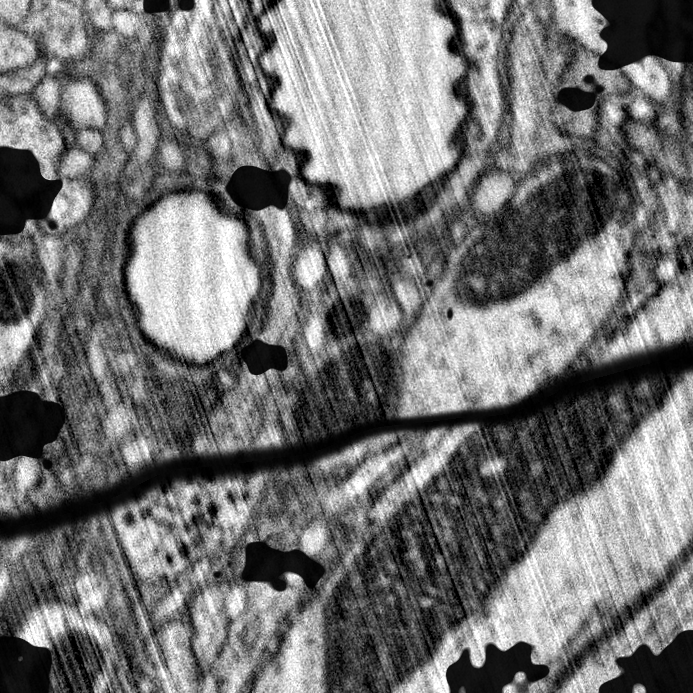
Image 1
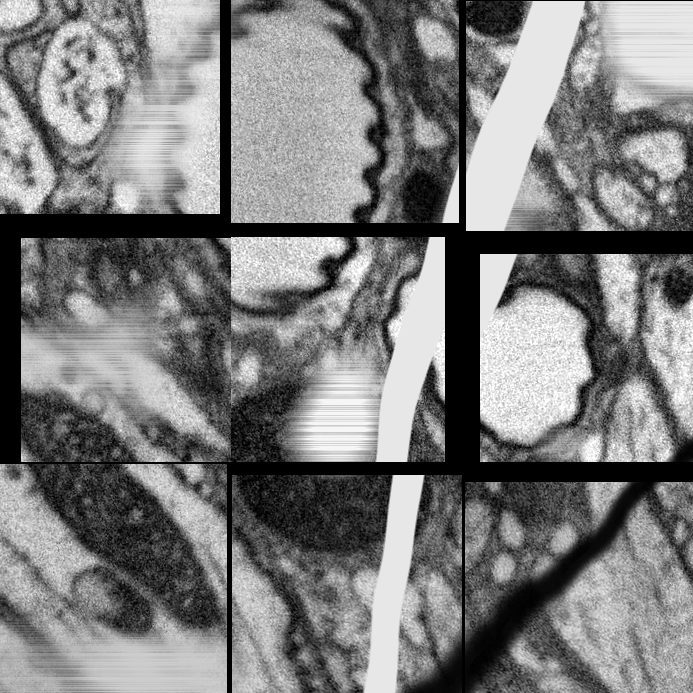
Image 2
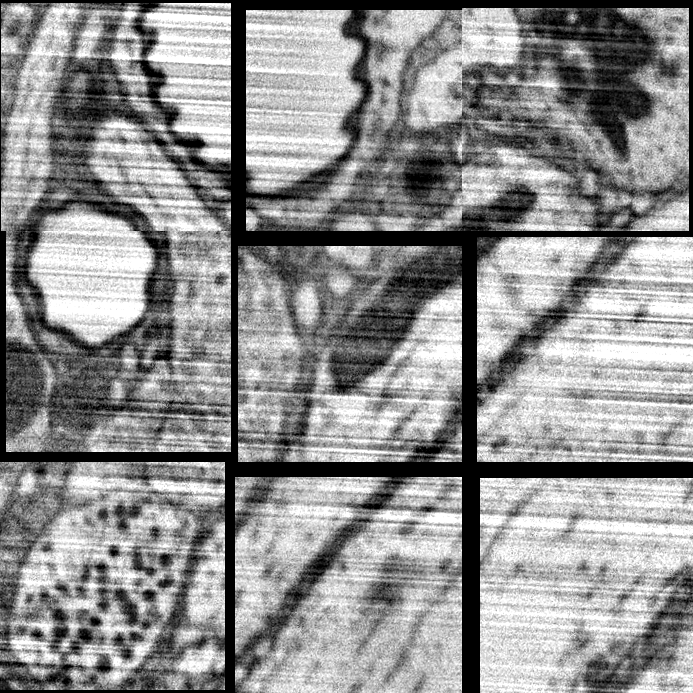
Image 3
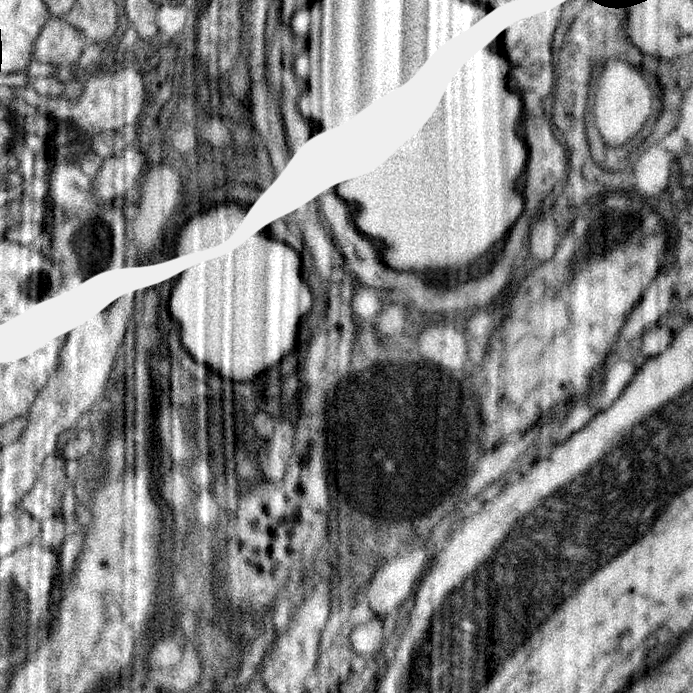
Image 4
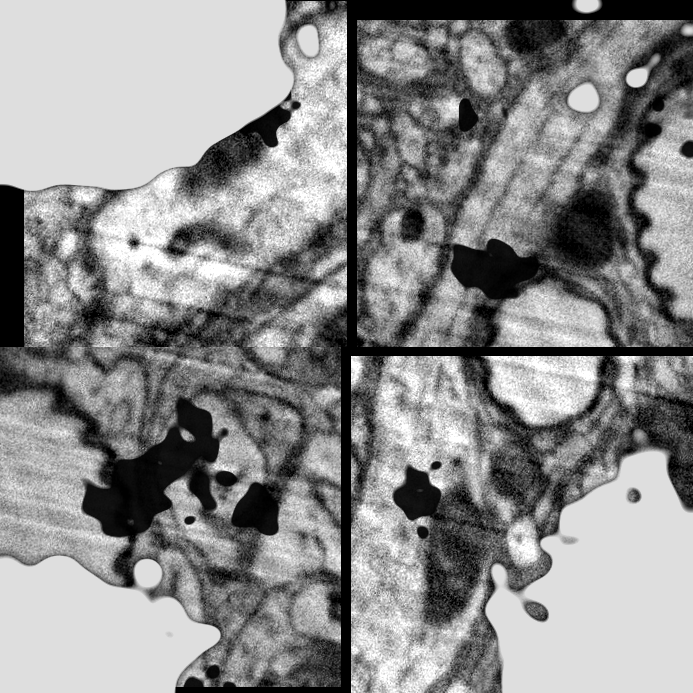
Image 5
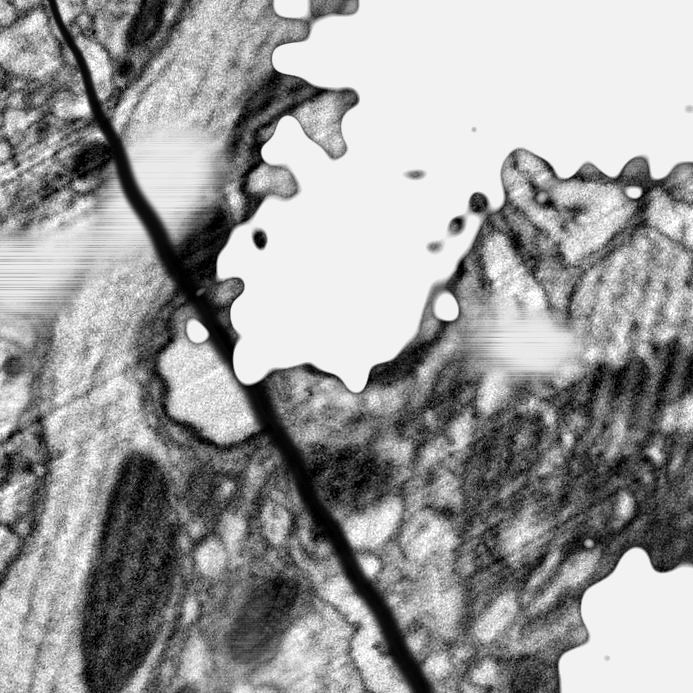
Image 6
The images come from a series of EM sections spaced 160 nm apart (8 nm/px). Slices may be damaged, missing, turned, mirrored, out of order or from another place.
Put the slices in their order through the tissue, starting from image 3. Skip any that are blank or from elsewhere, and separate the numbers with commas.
3, 1, 4, 2, 5, 6

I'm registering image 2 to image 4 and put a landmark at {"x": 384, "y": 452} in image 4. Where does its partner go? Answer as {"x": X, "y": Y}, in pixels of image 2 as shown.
{"x": 351, "y": 484}

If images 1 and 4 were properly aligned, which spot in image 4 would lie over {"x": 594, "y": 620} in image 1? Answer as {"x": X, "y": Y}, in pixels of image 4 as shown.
{"x": 640, "y": 671}

